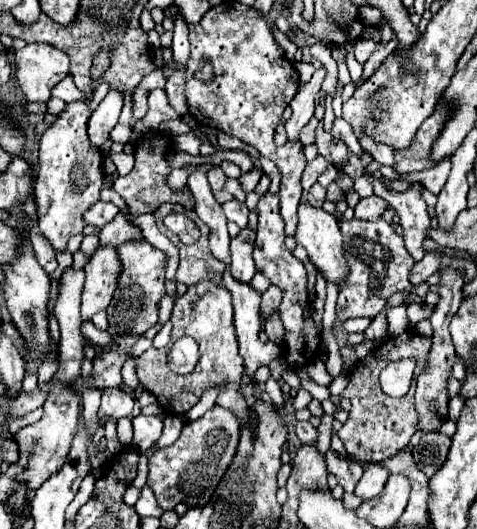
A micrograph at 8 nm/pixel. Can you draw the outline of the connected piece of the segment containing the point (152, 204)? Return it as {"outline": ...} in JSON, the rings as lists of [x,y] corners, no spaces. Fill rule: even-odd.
{"outline":[[[147,133],[135,147],[135,167],[129,175],[115,179],[113,189],[125,199],[127,203],[127,213],[131,217],[135,215],[143,215],[143,213],[155,213],[157,207],[165,201],[169,203],[177,203],[183,205],[185,209],[193,209],[195,207],[195,199],[193,193],[189,191],[189,187],[185,185],[183,191],[175,191],[167,185],[167,175],[171,173],[171,165],[169,165],[169,155],[171,155],[171,147],[167,147],[167,137],[163,133]]]}

